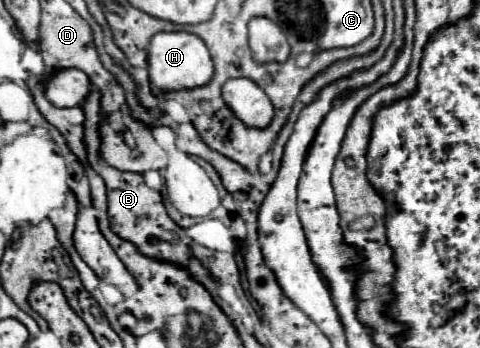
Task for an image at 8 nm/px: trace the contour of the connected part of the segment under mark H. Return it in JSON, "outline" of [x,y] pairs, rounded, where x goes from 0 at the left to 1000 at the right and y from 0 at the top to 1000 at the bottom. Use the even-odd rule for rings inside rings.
{"outline":[[[329,92],[308,132],[308,207],[317,236],[317,264],[342,270],[367,253],[408,253],[438,236],[446,213],[446,184],[438,149],[417,103],[396,92]]]}

